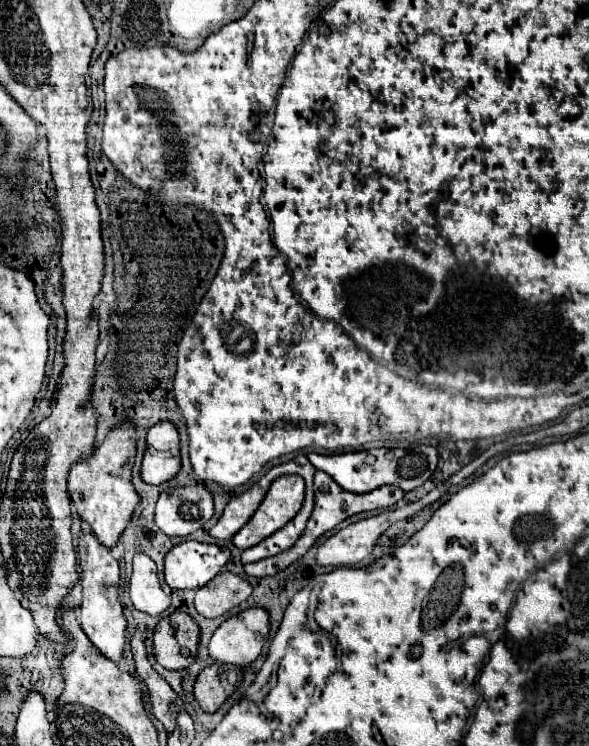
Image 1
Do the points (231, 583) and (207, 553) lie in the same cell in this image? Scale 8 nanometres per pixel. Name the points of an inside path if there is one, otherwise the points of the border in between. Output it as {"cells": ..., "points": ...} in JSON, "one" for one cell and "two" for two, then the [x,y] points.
{"cells":"two","points":[[195,590],[202,588],[207,582],[212,581],[225,568]]}

